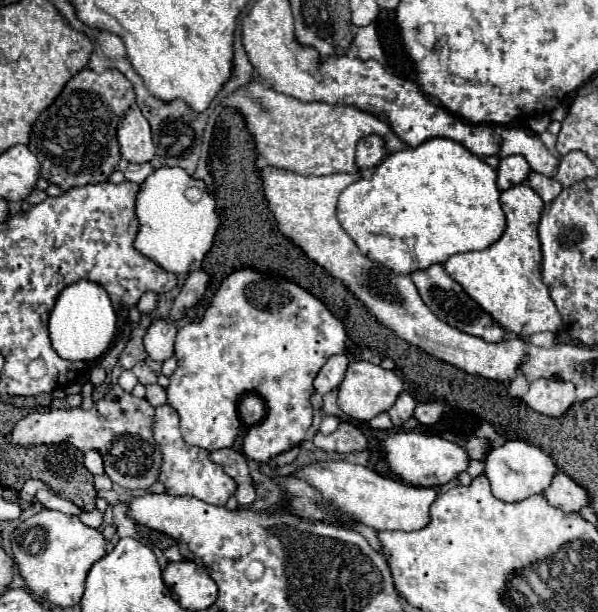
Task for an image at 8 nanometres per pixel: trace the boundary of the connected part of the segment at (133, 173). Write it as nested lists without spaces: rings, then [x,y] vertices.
[[[140,163],[140,165],[128,165],[128,169],[124,171],[124,175],[126,175],[128,181],[140,185],[152,171],[154,171],[152,163]]]

